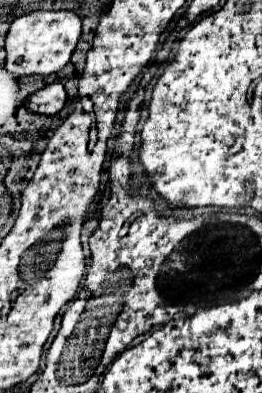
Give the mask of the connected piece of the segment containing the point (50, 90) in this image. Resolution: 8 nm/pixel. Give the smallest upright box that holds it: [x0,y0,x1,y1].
[26,82,66,116]

